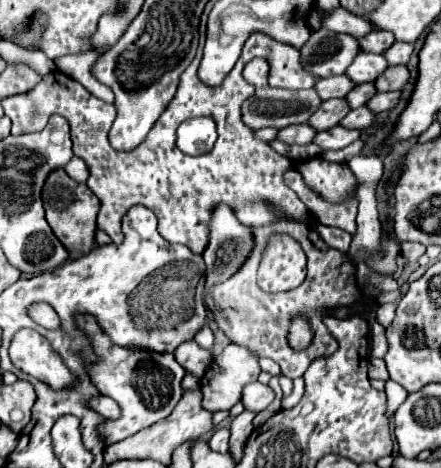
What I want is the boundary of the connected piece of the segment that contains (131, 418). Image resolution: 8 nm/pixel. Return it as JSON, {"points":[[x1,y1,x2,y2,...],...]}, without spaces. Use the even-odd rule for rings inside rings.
{"points":[[80,316,78,326,92,340,94,350,100,358,100,362,96,366,88,366,92,380,96,382,98,390,104,396,110,396,122,408,122,418,108,420,104,426,100,426,100,432,108,436,108,444,128,438,128,436,152,426,154,422,170,416,170,412,182,398,180,382,186,374,184,368,176,362,176,358,172,354,156,354,156,352,128,350,128,348,114,346,110,342,110,338,100,332,96,320,90,316]]}

